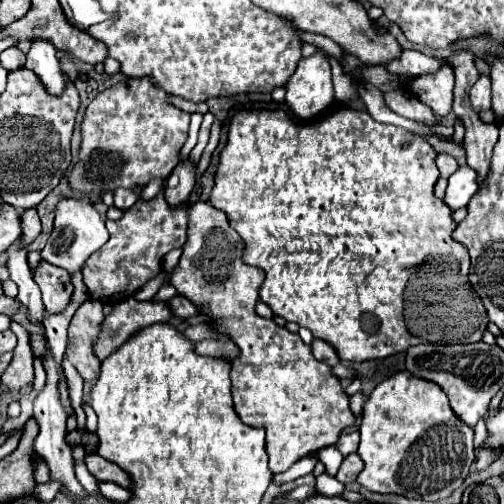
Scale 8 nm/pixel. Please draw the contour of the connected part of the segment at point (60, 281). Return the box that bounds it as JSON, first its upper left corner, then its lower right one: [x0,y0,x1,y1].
[33,261,73,313]

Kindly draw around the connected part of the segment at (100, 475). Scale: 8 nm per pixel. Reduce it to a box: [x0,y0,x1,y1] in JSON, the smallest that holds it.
[85,453,133,489]

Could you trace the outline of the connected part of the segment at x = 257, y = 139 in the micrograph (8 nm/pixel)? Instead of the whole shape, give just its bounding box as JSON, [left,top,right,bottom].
[209,107,489,361]

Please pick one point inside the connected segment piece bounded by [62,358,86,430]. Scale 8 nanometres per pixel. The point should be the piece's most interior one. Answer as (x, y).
(75, 383)

